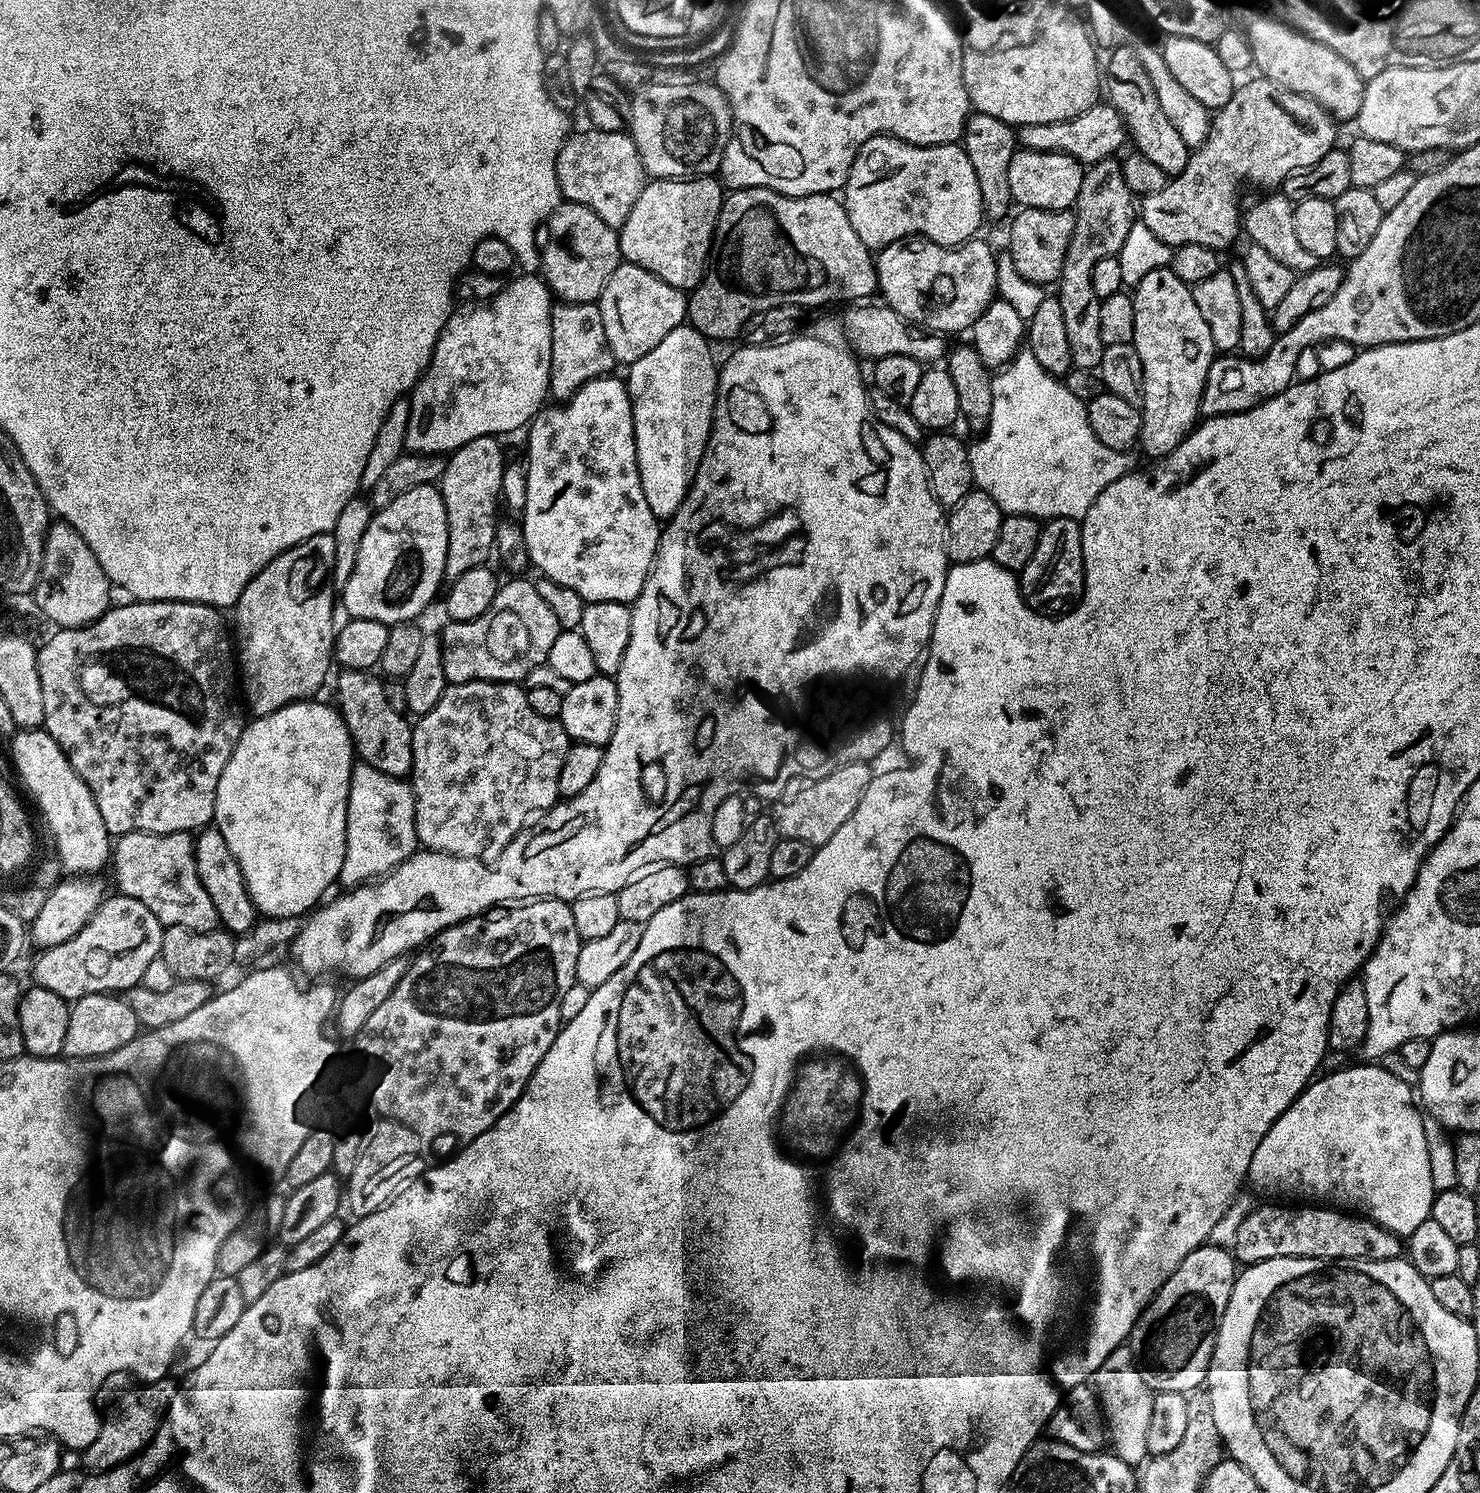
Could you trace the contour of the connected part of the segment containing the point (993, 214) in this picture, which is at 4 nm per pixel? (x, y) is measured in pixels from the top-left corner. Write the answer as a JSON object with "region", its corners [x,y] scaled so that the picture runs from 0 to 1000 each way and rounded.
{"region":[[[659,74],[652,74],[649,78],[649,84],[646,86],[645,96],[649,100],[650,106],[655,114],[655,119],[658,119],[659,132],[661,133],[661,143],[662,153],[678,153],[682,144],[682,137],[680,130],[678,112],[682,103],[681,90],[679,84],[672,82],[669,76],[664,76]]]}

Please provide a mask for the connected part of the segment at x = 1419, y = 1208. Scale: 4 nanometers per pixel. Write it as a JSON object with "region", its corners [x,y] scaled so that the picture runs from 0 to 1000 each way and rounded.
{"region":[[[916,714],[914,718],[908,718],[906,721],[900,721],[898,723],[893,725],[890,729],[886,729],[884,732],[882,731],[855,758],[849,766],[849,769],[846,771],[846,775],[843,779],[843,792],[849,799],[851,798],[874,798],[874,802],[881,802],[878,801],[884,801],[886,805],[897,805],[900,808],[910,808],[914,810],[921,810],[922,812],[932,815],[932,817],[941,821],[942,823],[953,824],[959,820],[962,820],[968,814],[972,799],[969,794],[968,782],[967,780],[967,771],[966,771],[966,764],[963,756],[963,746],[959,741],[959,737],[953,725],[948,723],[948,720],[943,721],[941,718],[937,718],[935,714]]]}

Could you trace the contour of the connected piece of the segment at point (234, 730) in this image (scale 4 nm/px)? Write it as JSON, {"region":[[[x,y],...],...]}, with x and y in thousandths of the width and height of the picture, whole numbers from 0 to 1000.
{"region":[[[106,402],[86,403],[74,407],[63,418],[55,421],[41,421],[36,423],[36,426],[24,437],[26,454],[28,455],[28,471],[31,475],[29,490],[39,497],[45,505],[47,513],[58,524],[69,551],[72,551],[74,561],[84,560],[89,557],[101,557],[101,559],[127,559],[130,555],[141,551],[145,543],[145,529],[147,526],[147,518],[153,513],[153,508],[161,497],[166,487],[166,478],[161,468],[161,455],[158,452],[158,439],[155,436],[155,423],[151,421],[147,411],[142,407],[128,407],[126,406],[114,406]]]}

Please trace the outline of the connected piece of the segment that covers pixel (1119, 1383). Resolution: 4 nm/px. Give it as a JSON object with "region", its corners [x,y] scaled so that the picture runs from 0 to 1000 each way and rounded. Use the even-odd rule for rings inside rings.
{"region":[[[752,904],[741,912],[739,917],[741,927],[739,932],[746,946],[746,950],[753,962],[753,967],[757,969],[758,979],[766,987],[770,987],[776,983],[779,977],[777,971],[777,952],[780,947],[781,935],[772,926],[770,919],[765,912],[764,905]],[[771,985],[771,986],[770,986]]]}

